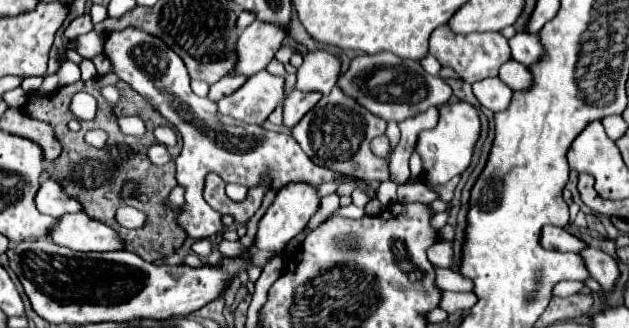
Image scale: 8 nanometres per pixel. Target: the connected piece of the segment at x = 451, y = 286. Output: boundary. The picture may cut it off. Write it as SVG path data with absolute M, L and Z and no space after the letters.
M436 267L436 285L444 291L472 291L474 283L452 269L440 269Z

